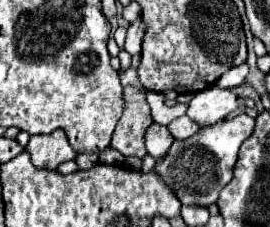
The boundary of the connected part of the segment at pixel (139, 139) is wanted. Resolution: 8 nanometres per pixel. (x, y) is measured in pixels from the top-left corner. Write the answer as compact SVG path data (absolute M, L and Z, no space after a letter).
M137 86L123 88L123 116L117 122L111 148L119 150L123 156L137 156L143 158L145 150L145 132L153 124L151 110L145 98L147 90Z

